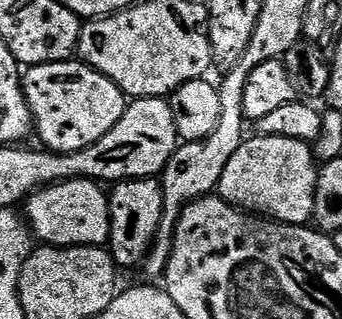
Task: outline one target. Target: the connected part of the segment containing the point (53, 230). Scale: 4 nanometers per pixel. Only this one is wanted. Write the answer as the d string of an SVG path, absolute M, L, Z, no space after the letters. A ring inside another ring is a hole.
M94 180L60 181L57 185L48 185L28 196L25 202L25 221L30 232L40 237L43 245L97 245L106 246L111 240L111 207L106 192L102 193Z

